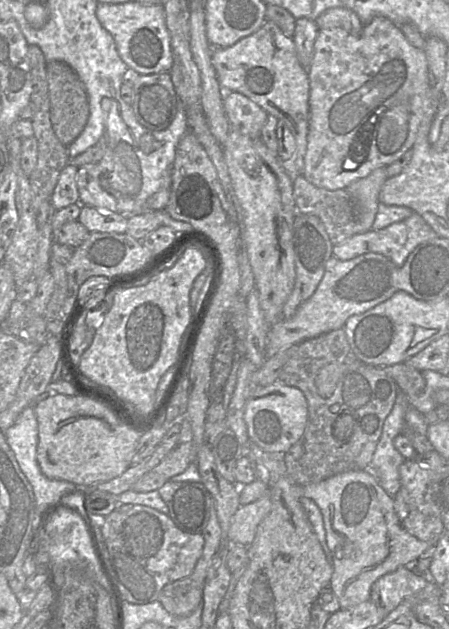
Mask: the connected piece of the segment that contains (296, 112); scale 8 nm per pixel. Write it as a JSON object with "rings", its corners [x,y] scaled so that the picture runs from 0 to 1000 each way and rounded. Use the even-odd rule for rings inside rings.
{"rings":[[[590,32],[577,48],[503,76],[477,76],[472,100],[499,145],[526,145],[604,181],[630,191],[659,223],[650,251],[628,256],[644,278],[673,277],[684,238],[688,189],[688,126],[666,99],[653,60],[637,57],[606,33]]]}

